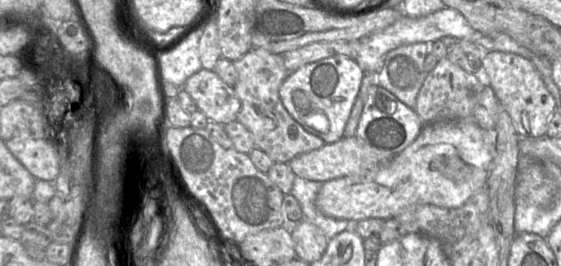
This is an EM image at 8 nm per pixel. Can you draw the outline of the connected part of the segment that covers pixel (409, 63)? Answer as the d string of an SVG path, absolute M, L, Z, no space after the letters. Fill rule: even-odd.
M425 42L402 45L389 51L378 73L378 85L414 110L418 93L428 75L424 70L428 54L429 44Z

